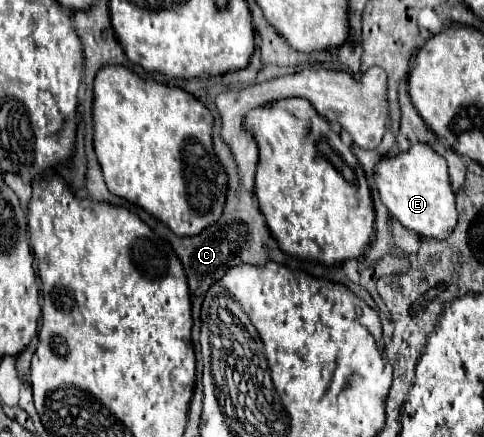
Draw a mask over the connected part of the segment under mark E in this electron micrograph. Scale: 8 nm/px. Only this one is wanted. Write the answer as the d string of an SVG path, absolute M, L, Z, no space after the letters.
M416 143L408 151L396 157L384 157L374 167L374 179L382 197L382 203L388 207L390 215L398 219L406 229L422 235L444 241L450 237L458 223L454 191L448 179L446 161L426 147L424 143Z

